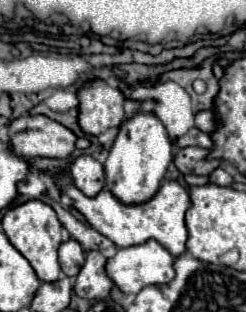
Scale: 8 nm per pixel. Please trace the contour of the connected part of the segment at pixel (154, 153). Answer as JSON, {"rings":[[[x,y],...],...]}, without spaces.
{"rings":[[[138,111],[130,119],[122,121],[120,131],[108,151],[108,159],[104,163],[106,189],[128,205],[148,201],[158,191],[160,181],[164,179],[170,163],[172,163],[172,141],[162,121],[158,121],[154,113]]]}

